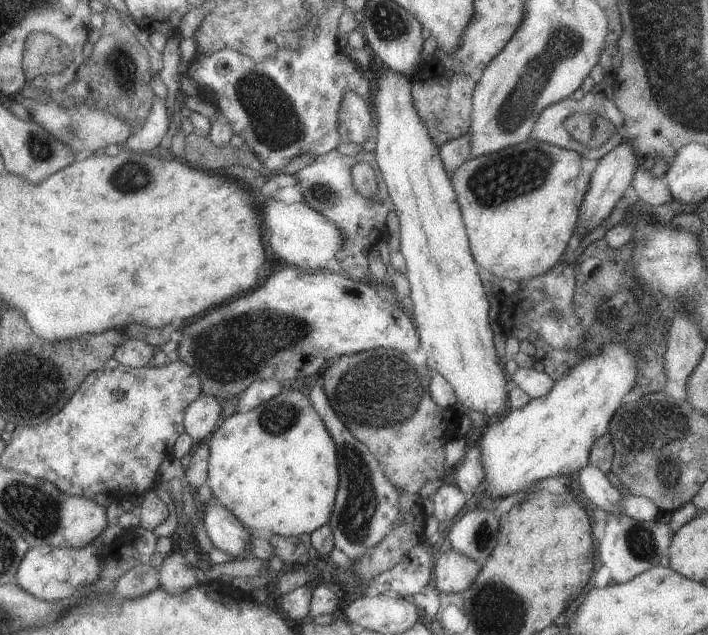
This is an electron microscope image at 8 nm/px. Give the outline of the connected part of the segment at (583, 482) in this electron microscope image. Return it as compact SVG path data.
M587 465L578 470L572 478L579 482L581 492L595 507L601 508L606 514L623 515L621 493L610 484L604 472Z

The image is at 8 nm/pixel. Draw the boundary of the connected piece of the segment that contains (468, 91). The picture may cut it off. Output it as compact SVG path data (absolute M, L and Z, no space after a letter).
M429 61L419 69L419 72L415 72L410 82L413 108L435 146L443 146L468 132L471 122L472 92L476 85L473 78L465 74L451 74L449 70L443 70L440 64Z

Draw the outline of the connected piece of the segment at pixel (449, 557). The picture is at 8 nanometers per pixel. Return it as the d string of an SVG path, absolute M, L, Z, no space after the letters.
M444 546L433 564L433 585L441 593L461 592L471 586L480 566L471 558Z

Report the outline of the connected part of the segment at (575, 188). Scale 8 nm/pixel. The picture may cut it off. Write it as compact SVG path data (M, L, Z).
M527 139L517 143L515 146L509 146L491 154L479 155L475 158L467 159L457 170L450 176L450 181L455 192L456 201L460 208L461 218L465 232L467 233L469 248L473 260L478 266L487 270L489 274L499 277L500 279L509 279L510 281L521 282L537 275L545 274L549 269L552 269L557 262L562 258L565 248L573 243L575 226L579 218L580 206L583 202L585 192L589 186L589 175L585 175L581 170L581 154L573 150L567 150L559 146L553 146L543 141L534 141Z

